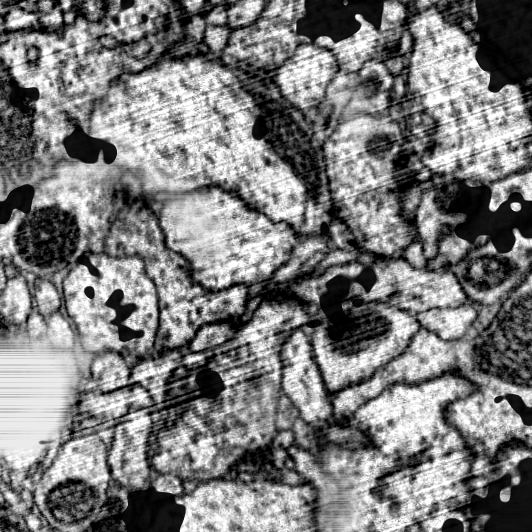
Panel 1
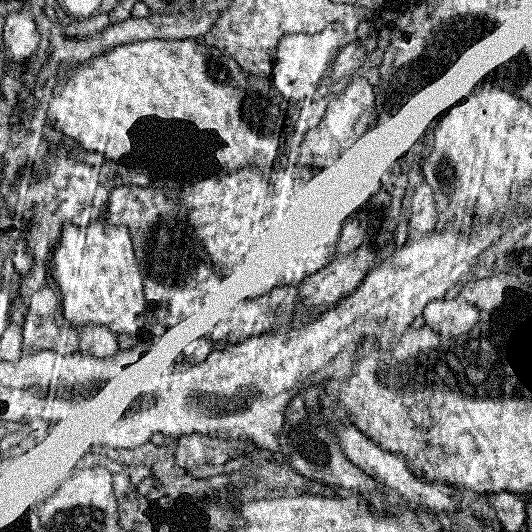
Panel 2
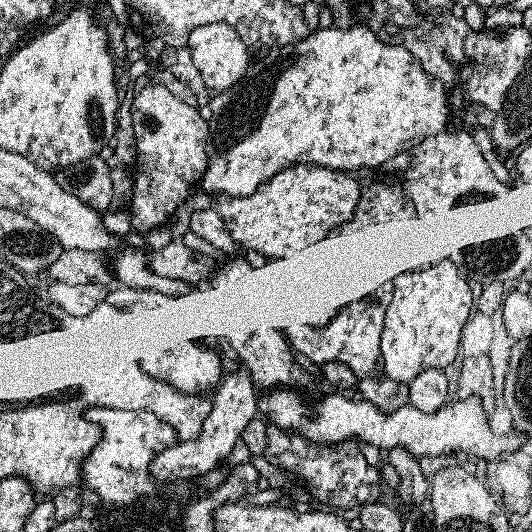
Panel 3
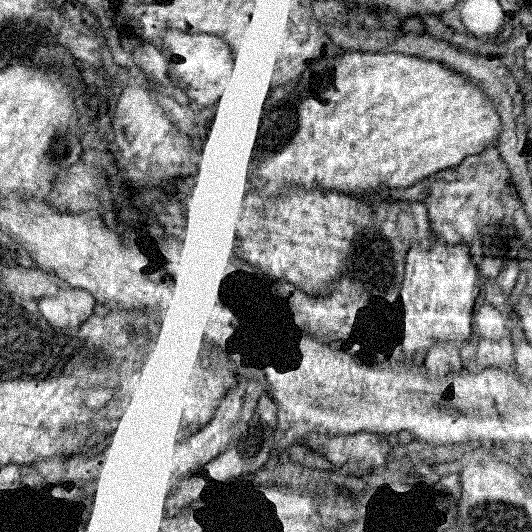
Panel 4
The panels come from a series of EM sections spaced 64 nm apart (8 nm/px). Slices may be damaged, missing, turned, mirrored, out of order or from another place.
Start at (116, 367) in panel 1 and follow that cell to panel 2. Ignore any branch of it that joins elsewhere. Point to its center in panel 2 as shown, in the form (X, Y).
(96, 340)

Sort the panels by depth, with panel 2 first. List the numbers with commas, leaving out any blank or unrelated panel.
2, 4, 3, 1

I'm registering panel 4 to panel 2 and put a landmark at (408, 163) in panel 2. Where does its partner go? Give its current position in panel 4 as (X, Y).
(99, 142)

